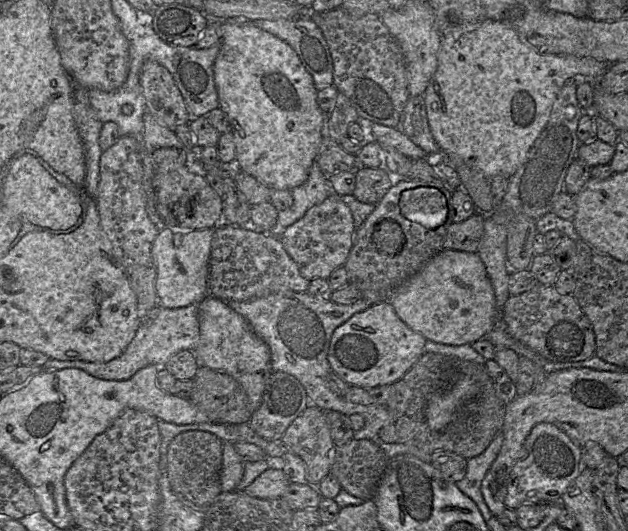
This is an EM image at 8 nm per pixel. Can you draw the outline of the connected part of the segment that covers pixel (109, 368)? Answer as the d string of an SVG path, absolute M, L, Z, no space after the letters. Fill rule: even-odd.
M156 305L147 312L142 312L140 324L132 341L123 353L108 362L47 360L42 367L51 370L79 368L90 375L104 380L128 380L140 369L148 365L164 366L174 354L183 351L194 351L200 338L198 305L180 308L165 308Z

